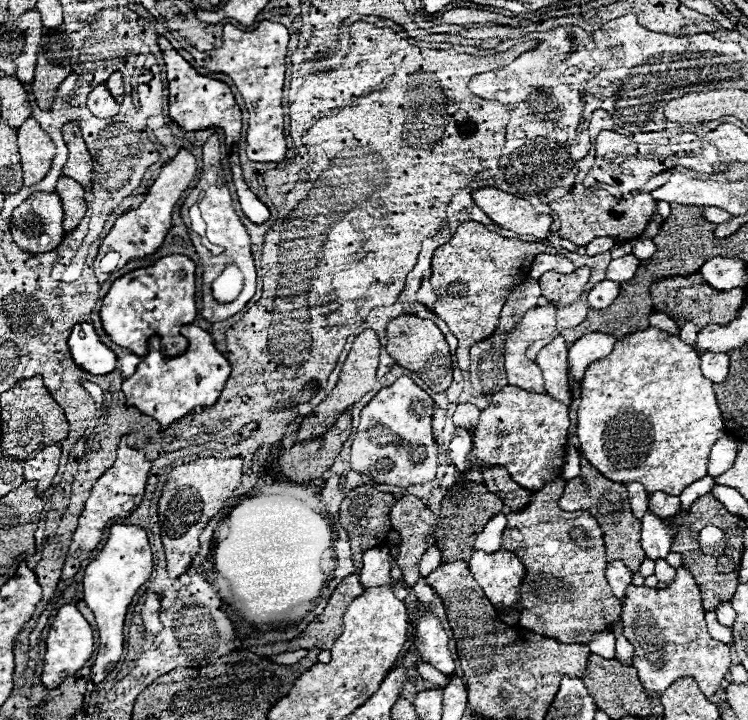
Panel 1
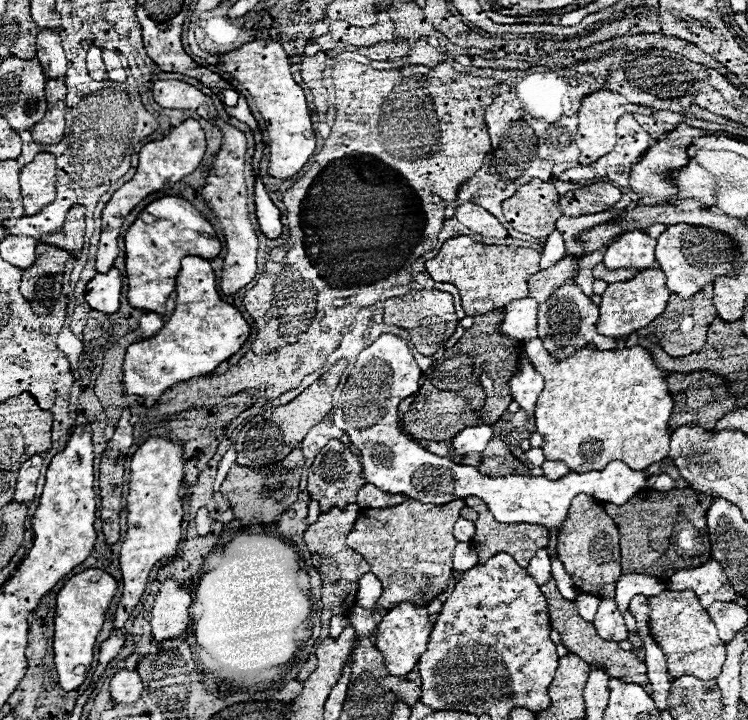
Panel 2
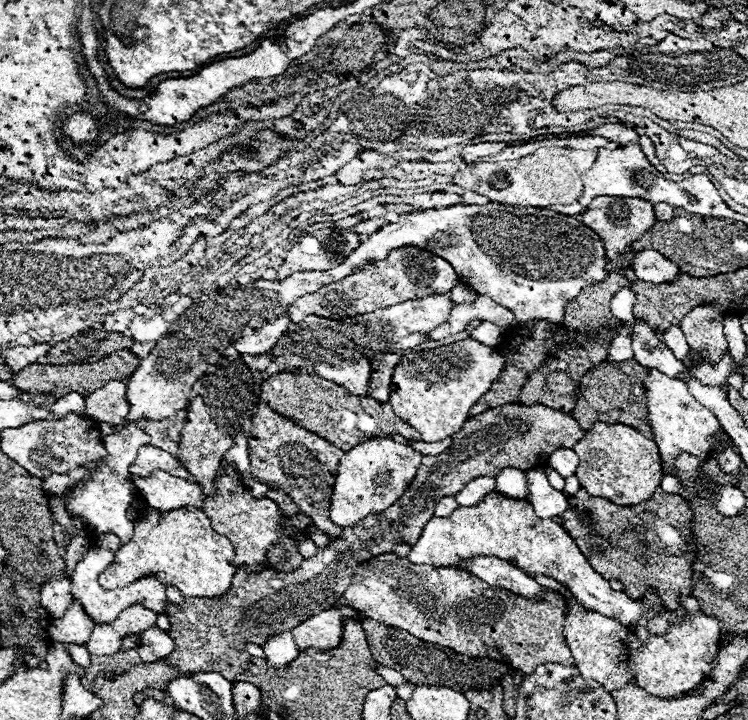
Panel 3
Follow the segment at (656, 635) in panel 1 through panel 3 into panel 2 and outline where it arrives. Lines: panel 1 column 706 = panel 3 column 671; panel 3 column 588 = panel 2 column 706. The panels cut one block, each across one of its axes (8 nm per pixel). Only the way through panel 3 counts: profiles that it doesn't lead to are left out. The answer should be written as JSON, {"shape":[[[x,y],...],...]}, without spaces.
{"shape":[[[664,590],[658,596],[646,600],[650,608],[648,628],[654,642],[662,648],[666,656],[668,676],[696,676],[700,680],[716,680],[726,658],[726,646],[718,638],[716,626],[708,612],[698,604],[694,592],[690,590]]]}

